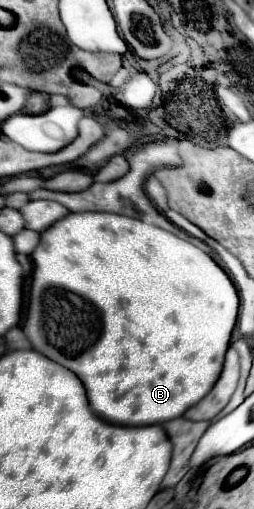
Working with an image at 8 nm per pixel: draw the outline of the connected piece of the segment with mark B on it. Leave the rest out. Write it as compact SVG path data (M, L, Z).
M72 212L42 232L40 244L32 252L32 262L34 262L32 292L30 292L30 310L28 310L28 320L24 324L24 334L26 338L30 338L34 350L42 352L50 360L72 370L82 380L90 400L90 408L98 418L124 426L164 424L172 418L184 416L184 412L192 408L196 402L200 402L220 378L224 366L224 354L228 350L230 336L238 316L238 294L230 278L224 274L224 270L194 244L136 218L110 212L80 212L80 214Z

